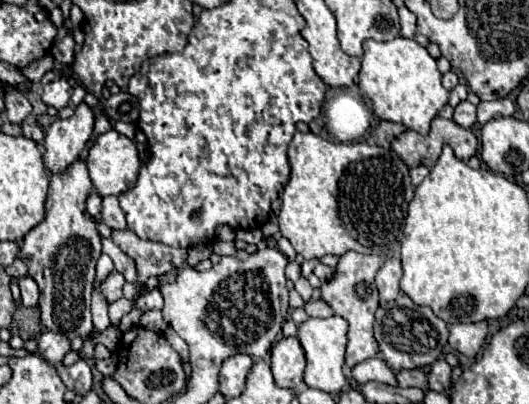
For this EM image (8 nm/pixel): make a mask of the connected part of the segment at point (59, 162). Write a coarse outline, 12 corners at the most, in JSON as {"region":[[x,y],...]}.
{"region":[[85,102],[47,128],[43,160],[63,172],[93,134]]}

